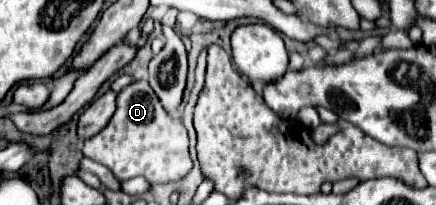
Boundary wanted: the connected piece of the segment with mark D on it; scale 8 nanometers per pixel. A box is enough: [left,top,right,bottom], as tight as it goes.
[83,79,193,185]

